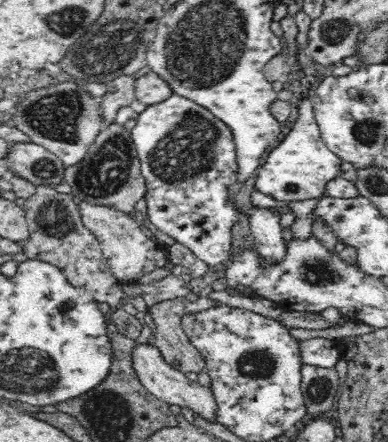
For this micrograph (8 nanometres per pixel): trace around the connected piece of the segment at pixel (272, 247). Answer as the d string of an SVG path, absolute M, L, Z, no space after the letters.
M252 205L249 213L249 227L254 237L253 246L263 266L280 262L286 254L286 245L281 233L282 211Z

